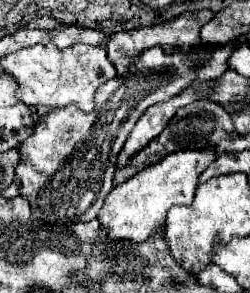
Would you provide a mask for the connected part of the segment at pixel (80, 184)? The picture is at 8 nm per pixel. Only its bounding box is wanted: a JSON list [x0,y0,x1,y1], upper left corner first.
[16,40,234,224]

